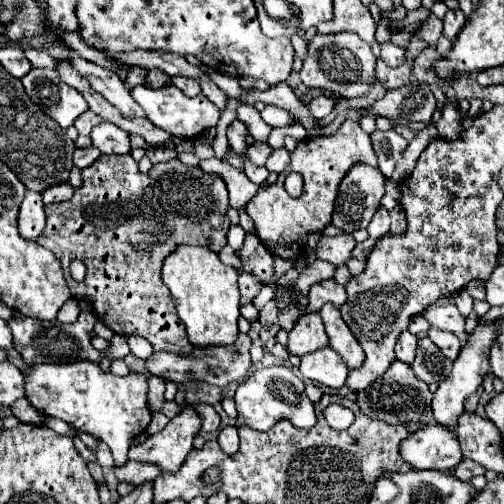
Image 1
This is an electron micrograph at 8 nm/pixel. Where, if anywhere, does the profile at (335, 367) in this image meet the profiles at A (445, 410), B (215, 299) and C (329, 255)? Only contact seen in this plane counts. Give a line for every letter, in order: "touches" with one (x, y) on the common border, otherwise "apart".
A: apart
B: apart
C: apart

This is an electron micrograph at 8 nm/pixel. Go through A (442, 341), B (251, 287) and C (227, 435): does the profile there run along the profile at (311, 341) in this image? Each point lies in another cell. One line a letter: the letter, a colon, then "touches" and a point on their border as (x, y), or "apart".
A: apart
B: apart
C: apart

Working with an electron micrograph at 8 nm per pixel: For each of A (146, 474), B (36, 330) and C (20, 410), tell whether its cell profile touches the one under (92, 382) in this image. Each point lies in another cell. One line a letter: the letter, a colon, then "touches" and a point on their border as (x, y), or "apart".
A: touches (122, 465)
B: touches (64, 363)
C: touches (34, 407)

